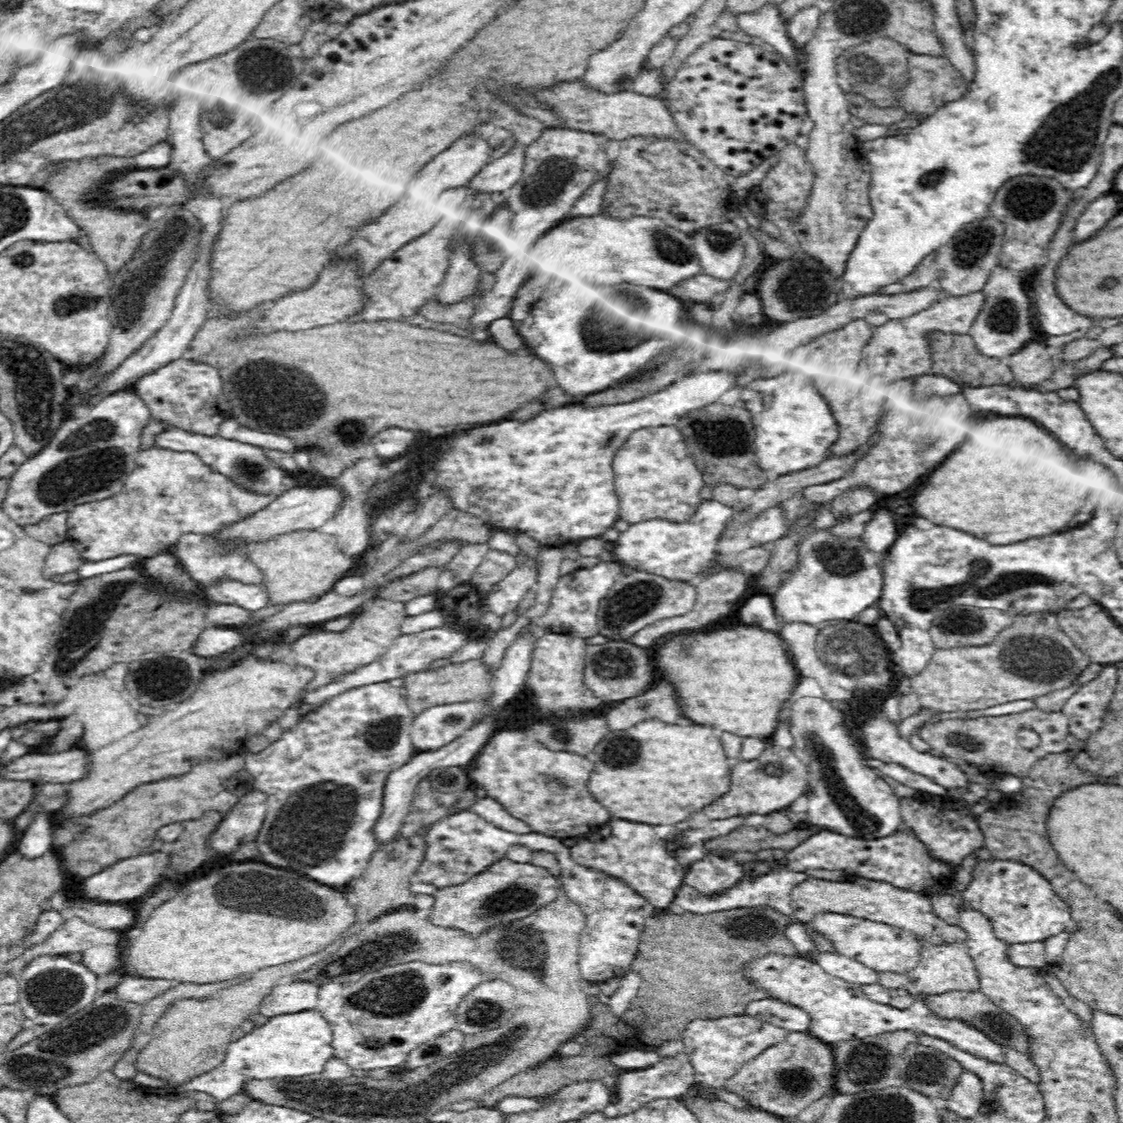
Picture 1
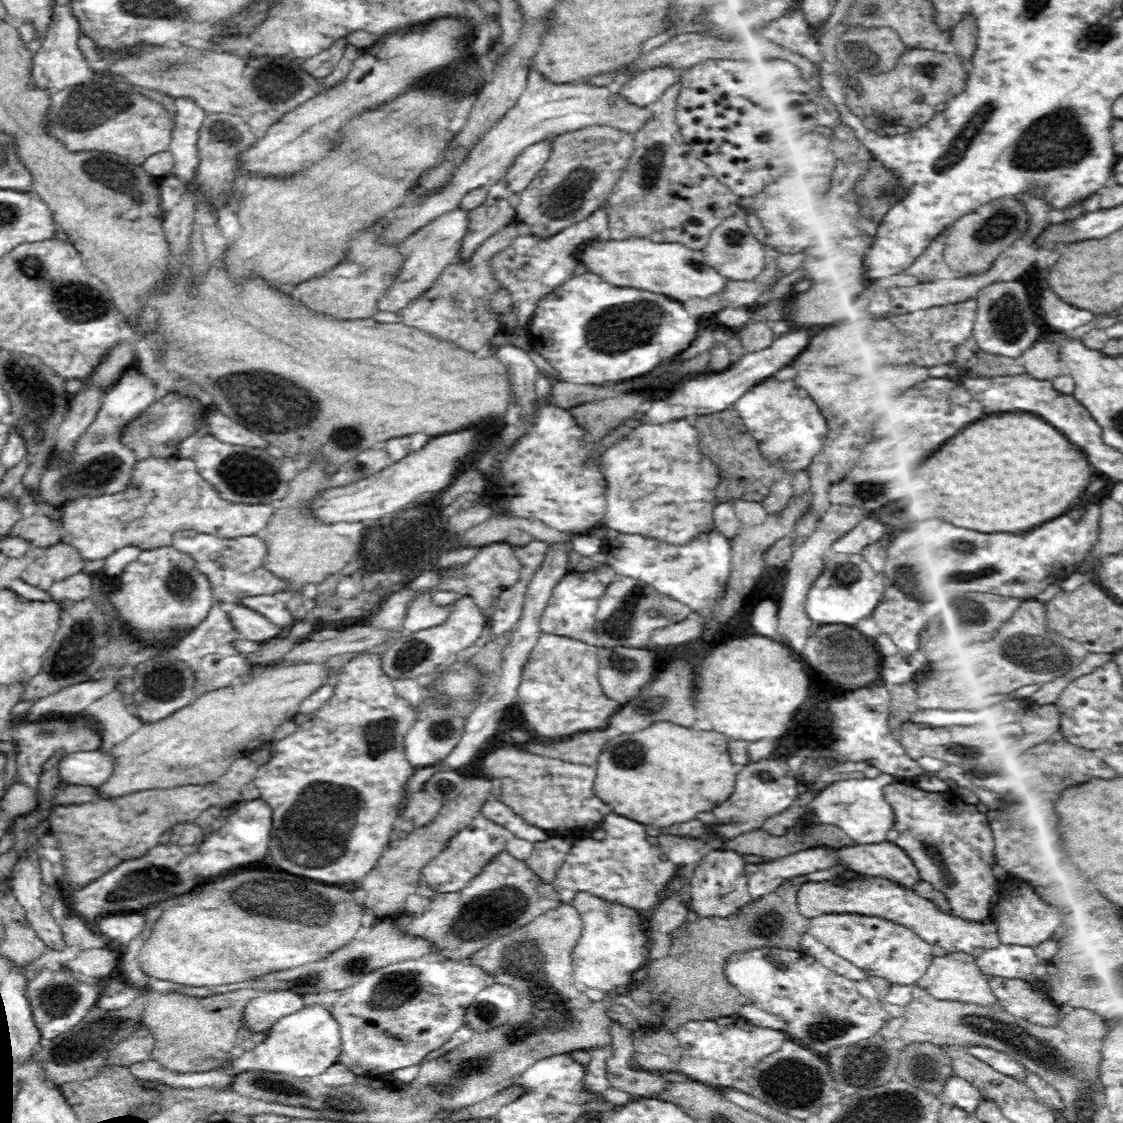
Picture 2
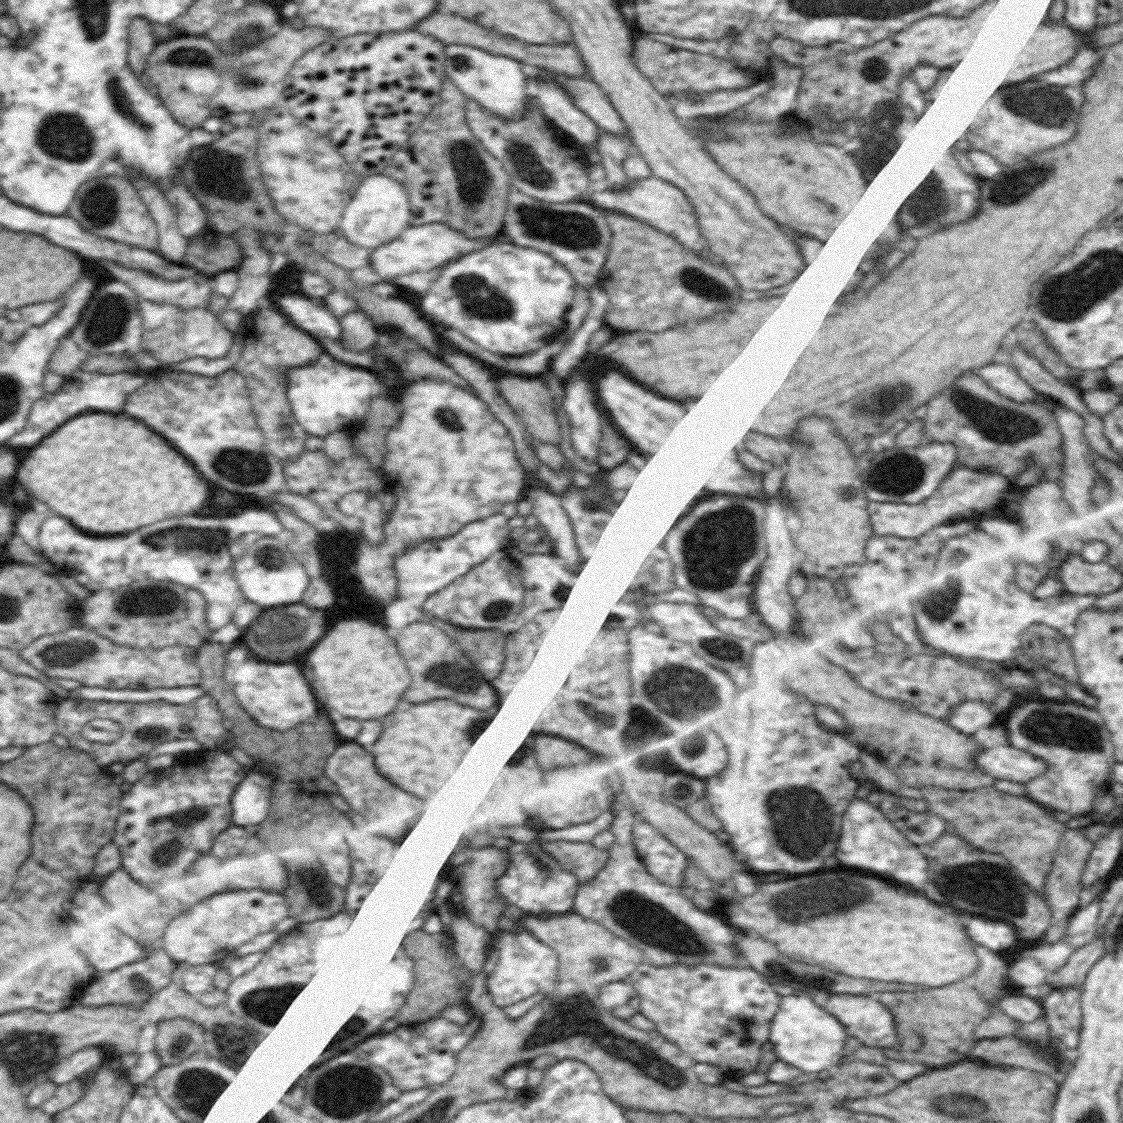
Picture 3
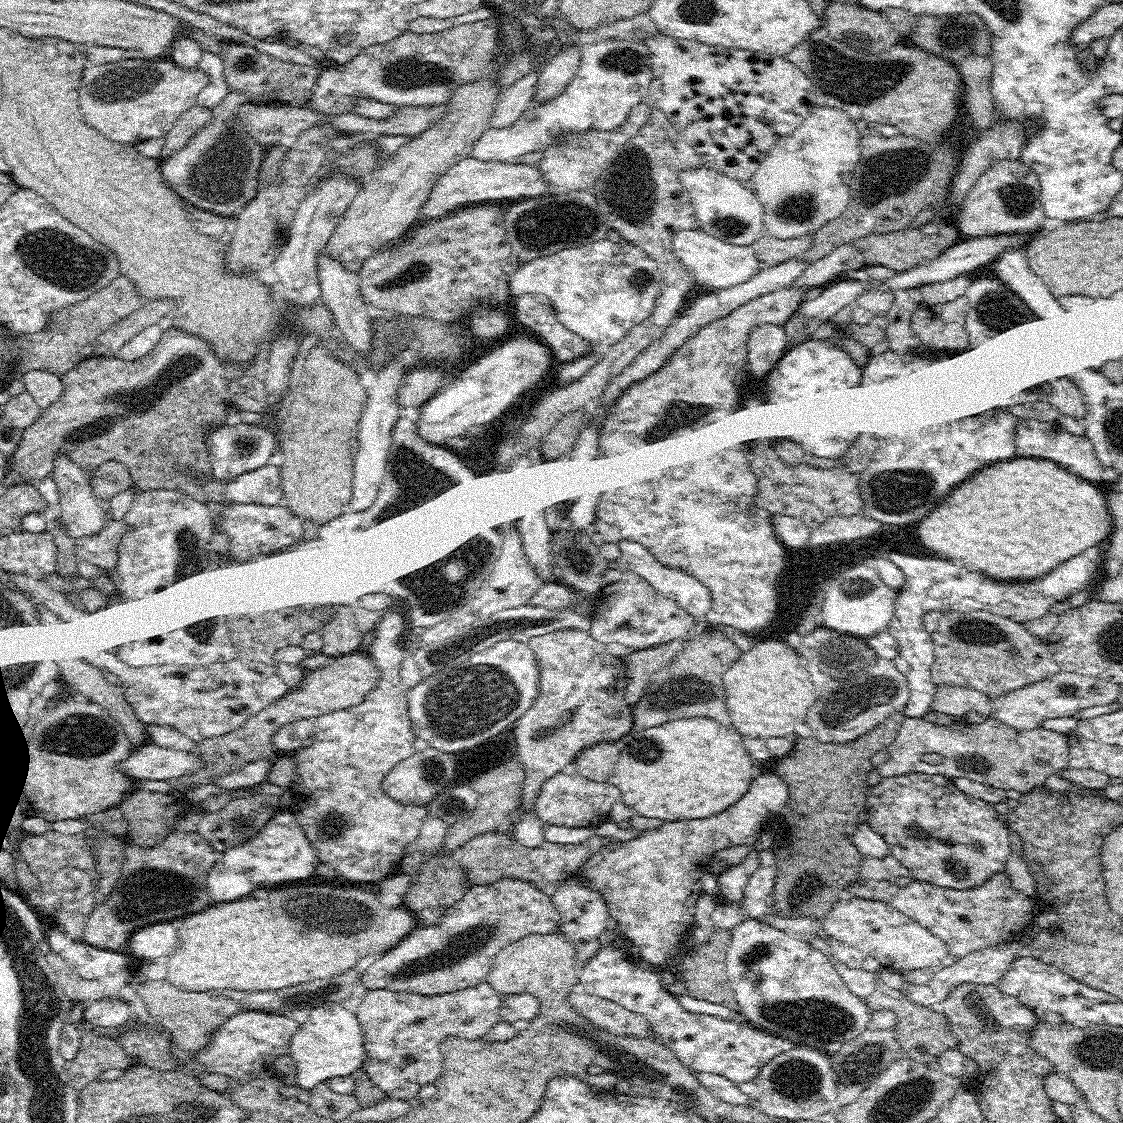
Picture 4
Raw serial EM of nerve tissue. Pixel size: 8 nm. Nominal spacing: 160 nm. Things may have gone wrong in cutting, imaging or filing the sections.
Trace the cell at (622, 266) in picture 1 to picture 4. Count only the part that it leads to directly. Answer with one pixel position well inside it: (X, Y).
(717, 265)

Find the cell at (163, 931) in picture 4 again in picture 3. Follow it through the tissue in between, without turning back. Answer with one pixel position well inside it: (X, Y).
(995, 935)

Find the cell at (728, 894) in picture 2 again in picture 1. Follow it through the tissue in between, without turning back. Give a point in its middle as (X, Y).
(715, 873)

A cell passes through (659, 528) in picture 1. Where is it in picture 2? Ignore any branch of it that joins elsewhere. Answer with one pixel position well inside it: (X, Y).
(695, 572)

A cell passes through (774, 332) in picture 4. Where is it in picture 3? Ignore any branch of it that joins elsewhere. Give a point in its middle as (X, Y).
(358, 330)

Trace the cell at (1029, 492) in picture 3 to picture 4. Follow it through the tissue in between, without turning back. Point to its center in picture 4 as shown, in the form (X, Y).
(262, 487)

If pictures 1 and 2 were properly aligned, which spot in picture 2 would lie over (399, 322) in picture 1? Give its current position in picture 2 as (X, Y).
(395, 327)

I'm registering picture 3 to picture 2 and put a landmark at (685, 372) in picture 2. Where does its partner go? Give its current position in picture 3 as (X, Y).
(432, 350)

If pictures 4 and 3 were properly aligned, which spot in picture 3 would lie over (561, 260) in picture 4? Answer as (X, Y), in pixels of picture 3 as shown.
(545, 264)

